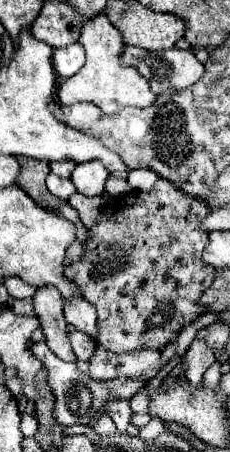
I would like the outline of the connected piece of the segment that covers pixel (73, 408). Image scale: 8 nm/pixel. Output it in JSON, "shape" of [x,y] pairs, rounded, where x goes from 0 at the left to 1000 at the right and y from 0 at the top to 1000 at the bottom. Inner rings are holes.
{"shape":[[[196,754],[143,759],[135,772],[143,772],[143,785],[204,816],[204,852],[222,856],[222,865],[239,874],[230,918],[239,918],[257,940],[326,940],[326,936],[378,940],[378,936],[396,936],[404,918],[465,887],[483,887],[483,883],[570,883],[596,865],[613,865],[648,847],[622,834],[570,834],[570,838],[517,834],[517,838],[483,838],[483,843],[422,843],[422,838],[396,838],[378,825],[352,825],[326,803],[283,803],[257,790],[239,790],[239,781],[196,763]]]}

